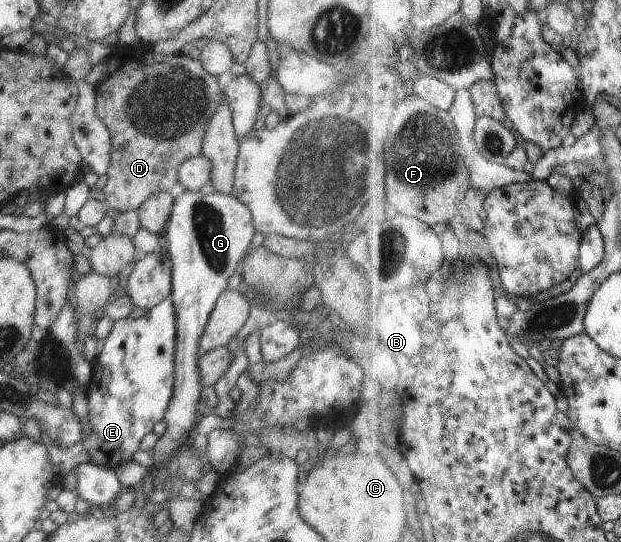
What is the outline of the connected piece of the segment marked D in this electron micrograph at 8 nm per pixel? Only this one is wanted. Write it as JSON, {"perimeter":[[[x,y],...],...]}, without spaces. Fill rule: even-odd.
{"perimeter":[[[140,44],[136,47],[120,47],[116,45],[116,49],[112,51],[107,61],[107,71],[102,75],[102,78],[95,84],[95,105],[96,115],[100,121],[106,125],[111,137],[110,150],[110,167],[108,168],[106,186],[103,189],[106,196],[105,202],[108,208],[119,211],[120,214],[126,211],[137,210],[151,195],[154,193],[168,192],[172,194],[172,189],[178,185],[178,167],[187,159],[196,157],[201,154],[202,140],[206,133],[207,123],[210,123],[212,115],[216,113],[218,105],[222,103],[223,91],[218,85],[218,76],[210,75],[200,63],[200,60],[190,58],[186,54],[157,54],[151,46]]]}

